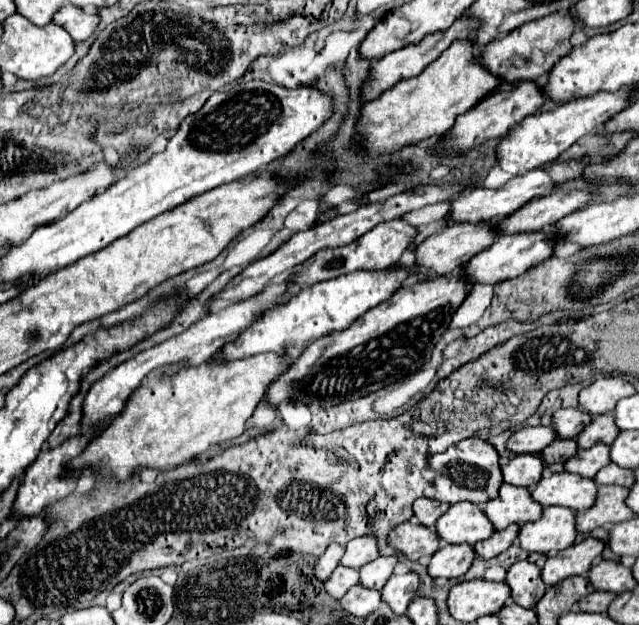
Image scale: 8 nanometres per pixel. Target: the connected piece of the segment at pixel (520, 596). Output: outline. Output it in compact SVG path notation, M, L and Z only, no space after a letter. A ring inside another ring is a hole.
M517 561L507 571L505 583L511 587L511 597L517 605L533 609L545 595L545 583L541 581L541 569L531 561Z

